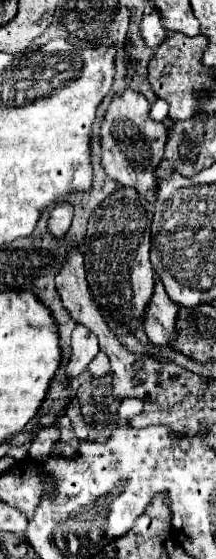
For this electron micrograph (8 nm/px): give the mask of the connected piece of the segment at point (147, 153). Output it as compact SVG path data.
M119 91L113 95L101 121L101 167L111 179L143 195L147 195L147 191L157 191L155 169L163 159L165 139L165 125L149 119L149 101L137 91Z

